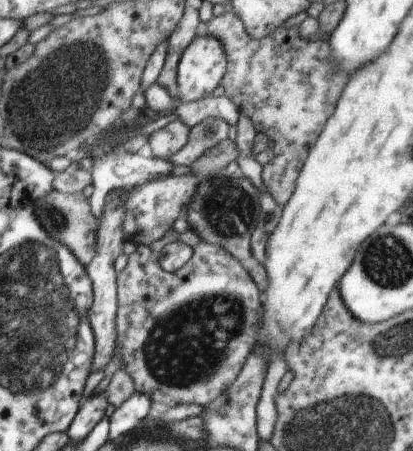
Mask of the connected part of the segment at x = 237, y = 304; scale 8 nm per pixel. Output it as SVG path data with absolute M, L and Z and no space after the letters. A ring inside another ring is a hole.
M192 231L170 233L156 243L136 245L126 255L118 273L118 345L122 345L124 371L132 377L134 389L140 395L148 395L150 401L172 405L210 405L218 399L244 369L254 345L258 343L258 319L264 305L260 305L260 293L236 257L220 247L200 239ZM168 241L184 241L192 249L192 257L180 271L166 273L158 265L160 249Z

